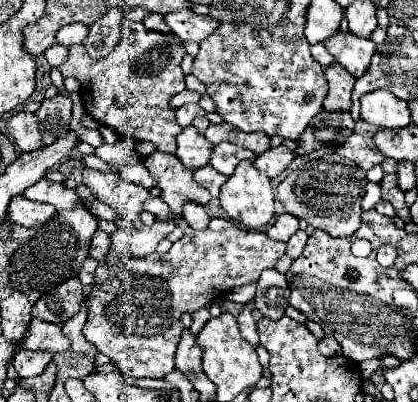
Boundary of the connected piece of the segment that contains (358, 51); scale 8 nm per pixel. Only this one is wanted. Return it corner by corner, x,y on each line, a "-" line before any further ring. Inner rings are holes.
335,33
323,45
335,57
335,61
343,65
343,69
353,73
353,77
357,79
369,69
371,57
375,55
375,43
371,39
355,37
353,33
347,35

